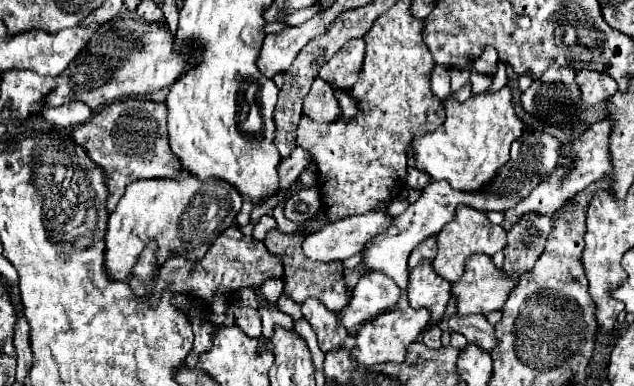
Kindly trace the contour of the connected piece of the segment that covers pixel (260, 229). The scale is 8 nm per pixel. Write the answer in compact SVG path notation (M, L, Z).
M264 215L260 218L259 222L254 225L252 237L259 241L264 241L267 233L271 230L271 228L275 228L276 226L277 223L274 217Z

